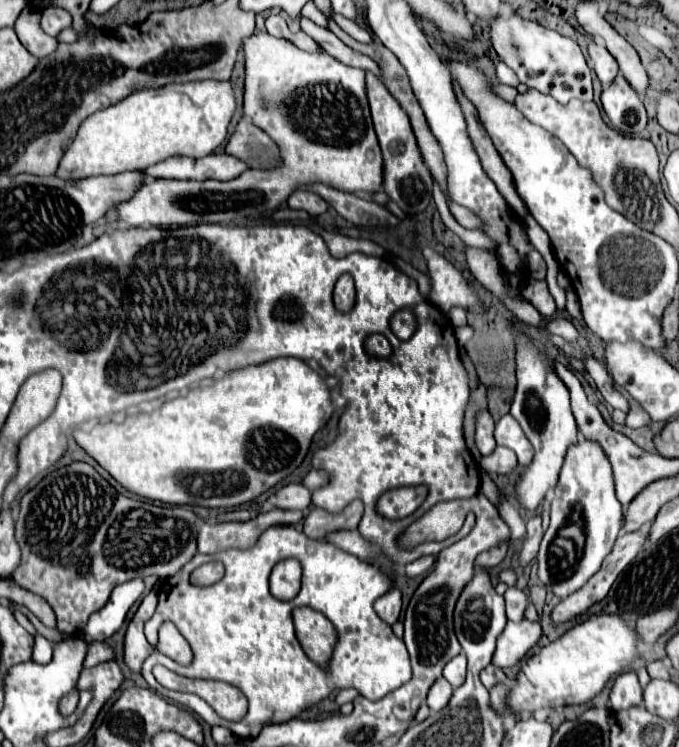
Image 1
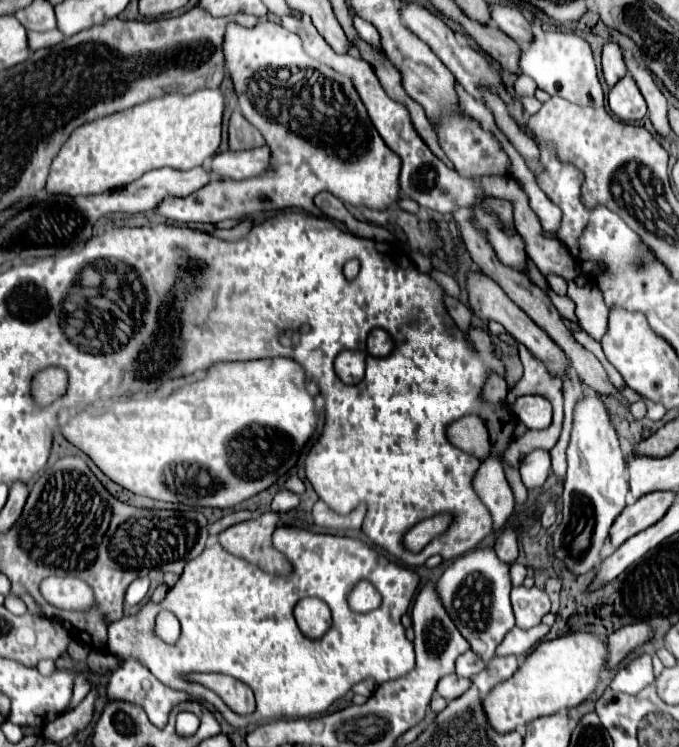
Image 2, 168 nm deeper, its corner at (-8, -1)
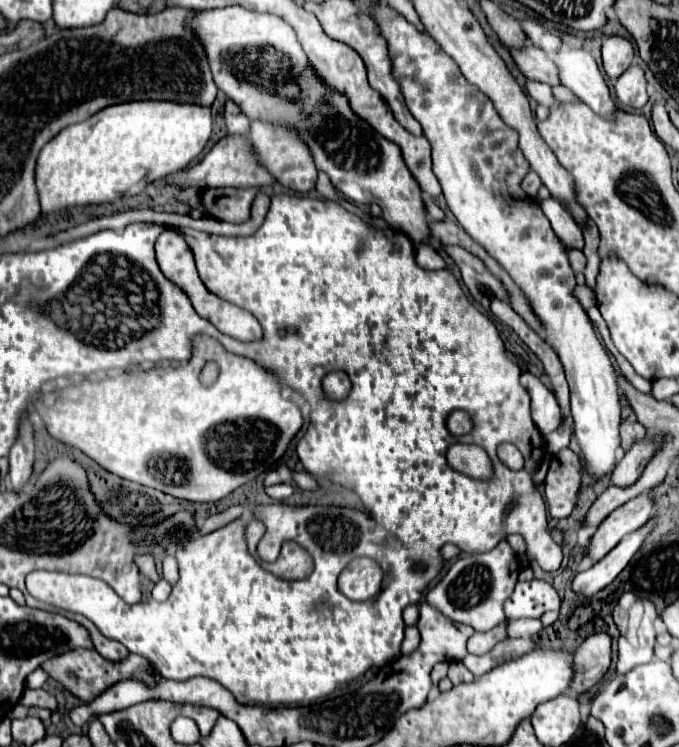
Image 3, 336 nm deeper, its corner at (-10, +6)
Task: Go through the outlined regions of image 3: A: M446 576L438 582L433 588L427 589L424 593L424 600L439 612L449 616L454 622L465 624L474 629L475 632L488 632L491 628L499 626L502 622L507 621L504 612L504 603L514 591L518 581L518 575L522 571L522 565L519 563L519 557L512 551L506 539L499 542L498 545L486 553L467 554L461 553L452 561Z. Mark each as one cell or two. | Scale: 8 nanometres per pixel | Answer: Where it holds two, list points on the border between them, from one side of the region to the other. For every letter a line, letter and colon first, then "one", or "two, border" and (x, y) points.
A: one

